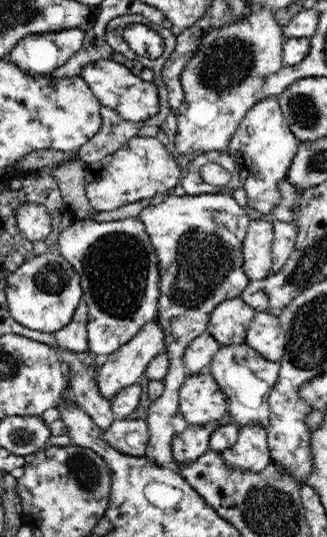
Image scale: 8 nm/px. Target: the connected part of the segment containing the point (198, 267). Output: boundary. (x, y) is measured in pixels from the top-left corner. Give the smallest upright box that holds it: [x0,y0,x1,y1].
[139,192,253,467]

